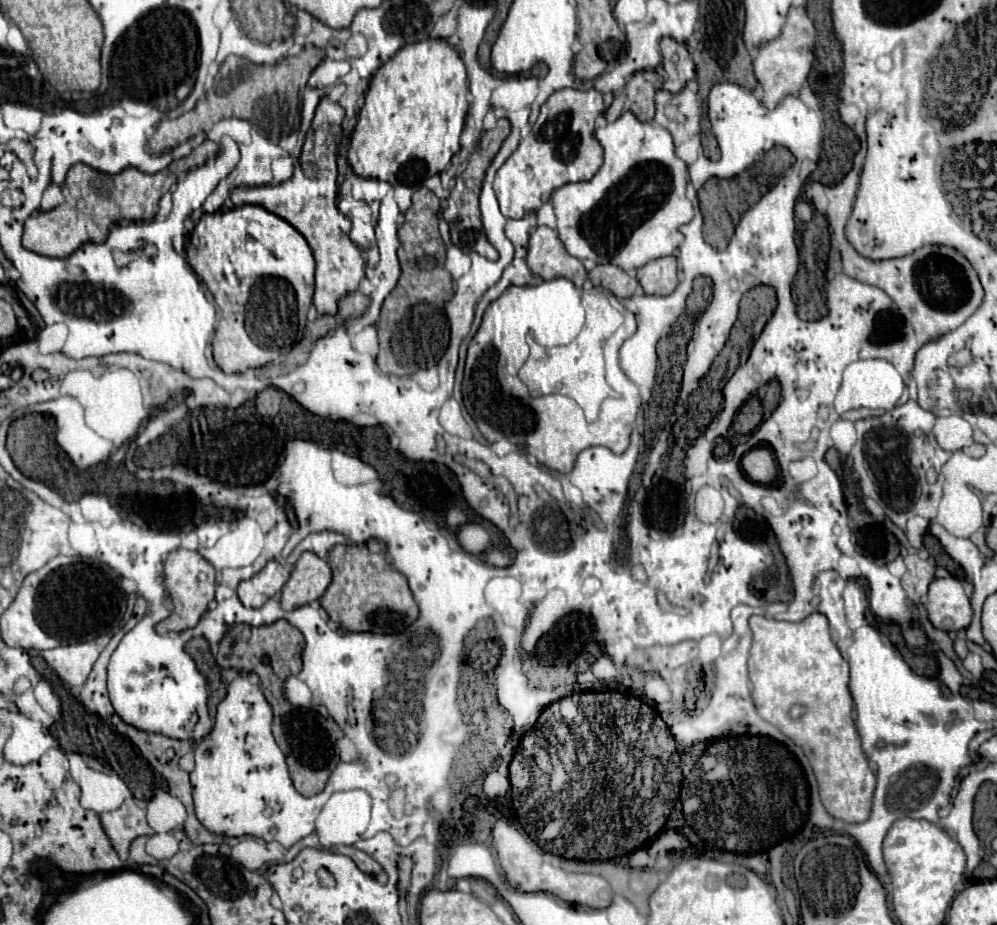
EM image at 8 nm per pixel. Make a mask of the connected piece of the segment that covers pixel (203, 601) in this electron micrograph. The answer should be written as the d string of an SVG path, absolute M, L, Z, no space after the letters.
M174 550L164 562L164 586L170 594L170 600L174 604L172 614L162 620L156 630L160 634L164 632L182 632L186 628L194 628L200 620L200 616L206 612L208 604L214 600L214 568L198 554L192 550Z

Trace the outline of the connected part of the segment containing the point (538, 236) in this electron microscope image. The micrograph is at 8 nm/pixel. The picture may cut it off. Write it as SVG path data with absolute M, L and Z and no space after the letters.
M538 226L536 232L532 232L528 242L528 266L532 274L552 280L552 278L568 278L576 284L576 288L582 288L586 280L586 270L582 262L574 256L570 256L558 238L558 232L548 226Z

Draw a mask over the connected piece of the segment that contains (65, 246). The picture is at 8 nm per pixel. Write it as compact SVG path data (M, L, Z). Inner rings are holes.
M76 164L70 168L68 180L64 184L64 202L58 208L54 208L56 210L54 214L60 214L64 218L42 218L36 222L32 216L32 226L28 218L24 224L24 236L22 236L24 248L50 258L66 258L86 242L104 242L104 236L110 224L118 222L120 216L128 220L150 220L152 218L148 216L150 210L156 216L158 200L162 198L164 192L168 192L166 186L170 182L174 184L172 180L174 174L170 176L162 172L144 174L136 168L126 168L116 175L108 175L98 173L96 170L92 172L92 170L94 168L86 164ZM166 178L170 178L170 182L166 182Z

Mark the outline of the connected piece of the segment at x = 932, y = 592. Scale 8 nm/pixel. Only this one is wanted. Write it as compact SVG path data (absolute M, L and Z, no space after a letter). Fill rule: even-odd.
M936 578L928 588L928 618L938 630L956 632L968 628L972 620L970 598L958 578Z

